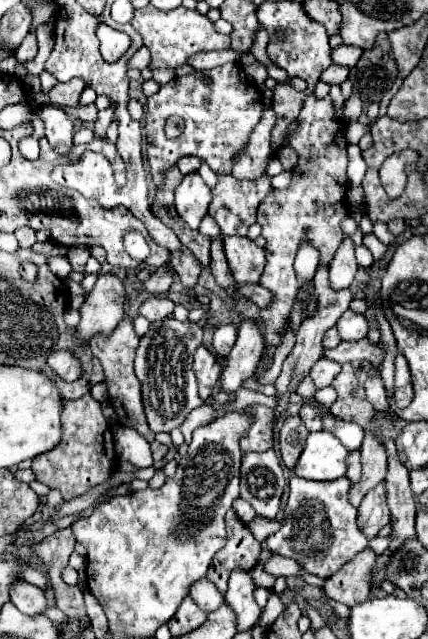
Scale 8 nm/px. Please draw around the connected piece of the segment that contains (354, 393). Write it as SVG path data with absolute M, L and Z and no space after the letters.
M350 363L342 365L342 371L332 381L332 387L338 393L338 399L330 407L334 417L342 421L354 421L360 427L368 427L374 423L374 407L370 407L370 403L366 401L364 389L358 385Z

